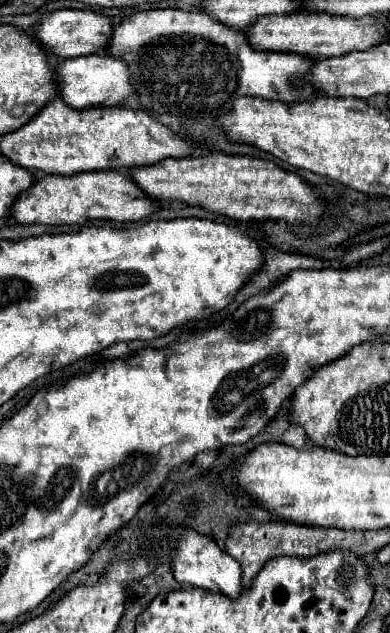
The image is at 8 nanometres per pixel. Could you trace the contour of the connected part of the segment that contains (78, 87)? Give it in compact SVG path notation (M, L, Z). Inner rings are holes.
M109 52L63 60L57 64L57 70L61 76L59 78L61 100L77 110L91 108L91 106L117 106L135 92L133 76L129 72L127 62L117 56L111 56Z

